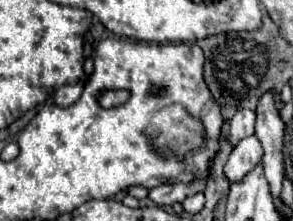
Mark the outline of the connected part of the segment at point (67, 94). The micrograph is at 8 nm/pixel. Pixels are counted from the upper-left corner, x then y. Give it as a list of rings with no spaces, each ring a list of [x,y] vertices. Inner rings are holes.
[[[79,82],[77,84],[65,84],[59,90],[55,90],[53,102],[57,106],[71,106],[81,96],[81,90],[83,90],[83,86]]]

